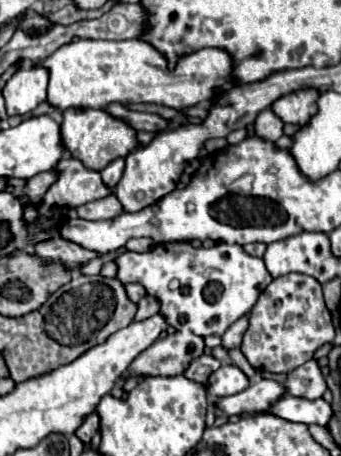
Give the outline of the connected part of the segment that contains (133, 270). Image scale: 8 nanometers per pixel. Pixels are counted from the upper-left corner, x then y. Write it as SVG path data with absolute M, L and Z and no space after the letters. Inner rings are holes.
M169 243L169 245L155 245L151 251L141 255L131 255L131 251L123 253L117 259L119 273L117 277L123 283L141 283L149 295L157 297L161 301L161 313L167 317L167 323L175 327L177 331L193 331L195 335L207 337L207 335L223 335L231 323L235 323L239 317L247 315L253 305L257 303L261 291L273 281L273 277L267 273L267 267L259 257L251 257L243 251L241 245L229 245L229 243L217 243L211 249L205 247L191 247L191 243Z

